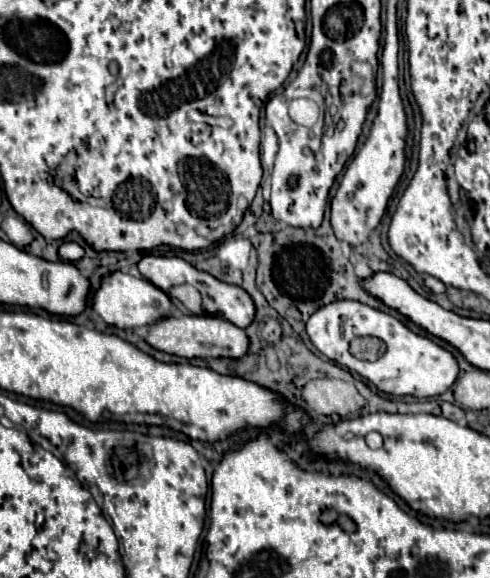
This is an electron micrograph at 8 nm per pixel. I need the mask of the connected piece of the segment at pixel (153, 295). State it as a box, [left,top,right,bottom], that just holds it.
[92,270,172,328]

